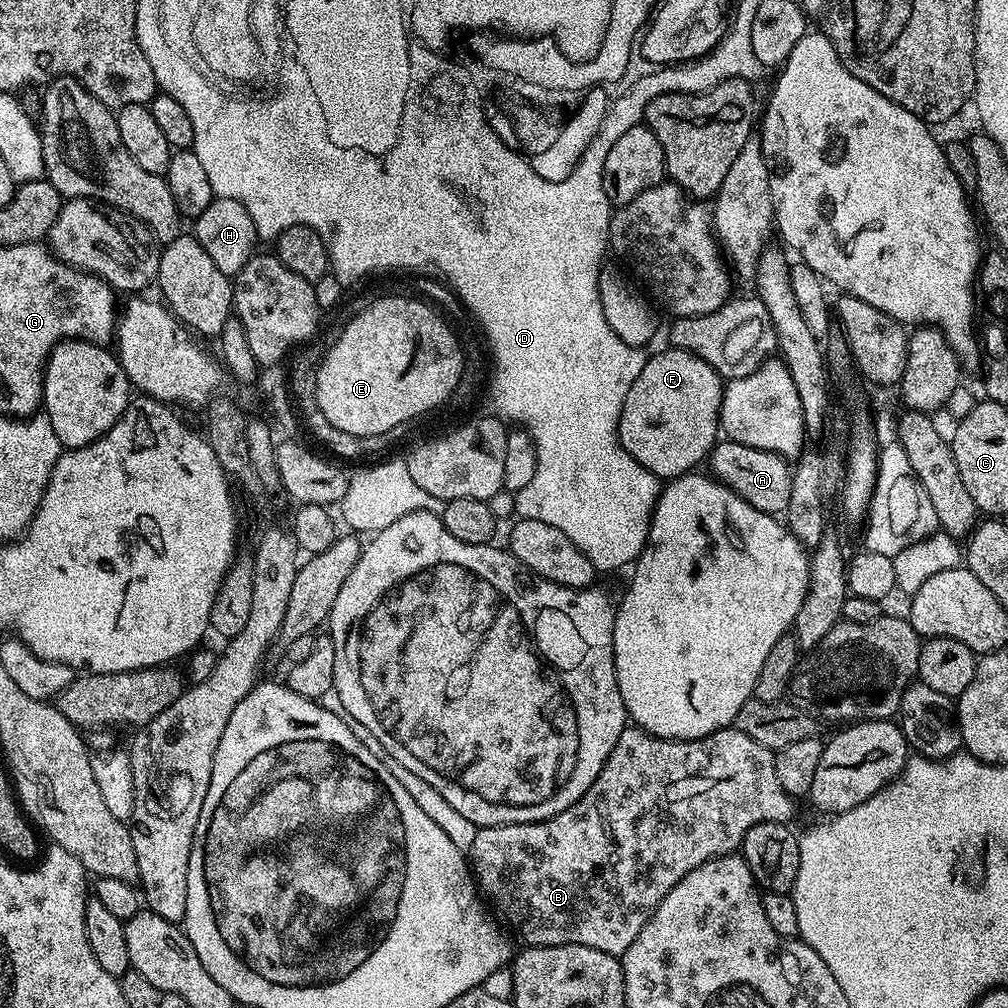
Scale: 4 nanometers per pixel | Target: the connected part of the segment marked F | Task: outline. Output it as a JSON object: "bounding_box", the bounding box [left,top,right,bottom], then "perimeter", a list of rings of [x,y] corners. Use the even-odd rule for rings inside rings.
{"bounding_box":[618,347,725,481],"perimeter":[[[665,347],[665,352],[656,352],[647,357],[642,374],[634,378],[626,402],[622,402],[622,414],[618,422],[620,444],[646,470],[650,470],[661,481],[675,480],[687,472],[699,469],[717,444],[720,431],[720,403],[724,397],[725,381],[702,358],[681,348]]]}

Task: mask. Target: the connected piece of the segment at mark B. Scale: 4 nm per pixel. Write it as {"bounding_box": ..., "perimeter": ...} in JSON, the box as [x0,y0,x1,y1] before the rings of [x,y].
{"bounding_box":[470,726,797,957],"perimeter":[[[626,726],[598,778],[573,808],[549,820],[477,830],[470,867],[479,891],[520,931],[525,945],[545,948],[577,944],[623,957],[662,898],[690,870],[716,856],[735,853],[743,845],[744,835],[762,822],[793,823],[797,801],[778,782],[773,749],[746,738],[734,726],[718,733],[720,736],[710,734],[712,740],[659,740],[638,727]]]}

